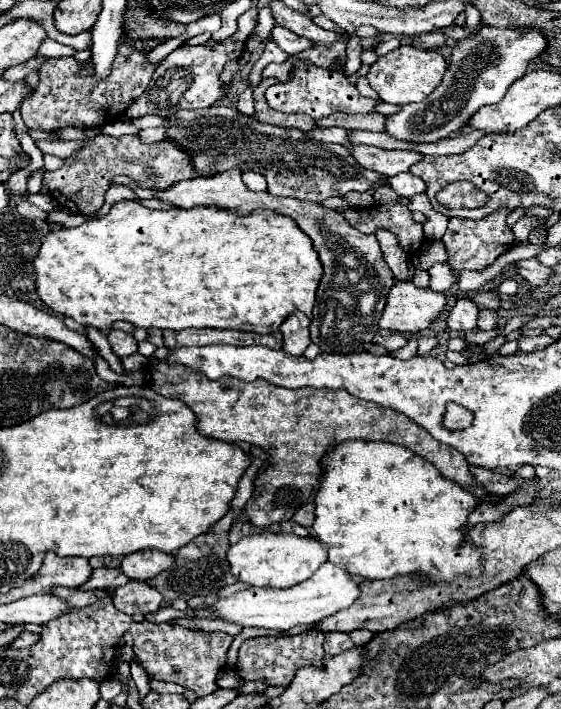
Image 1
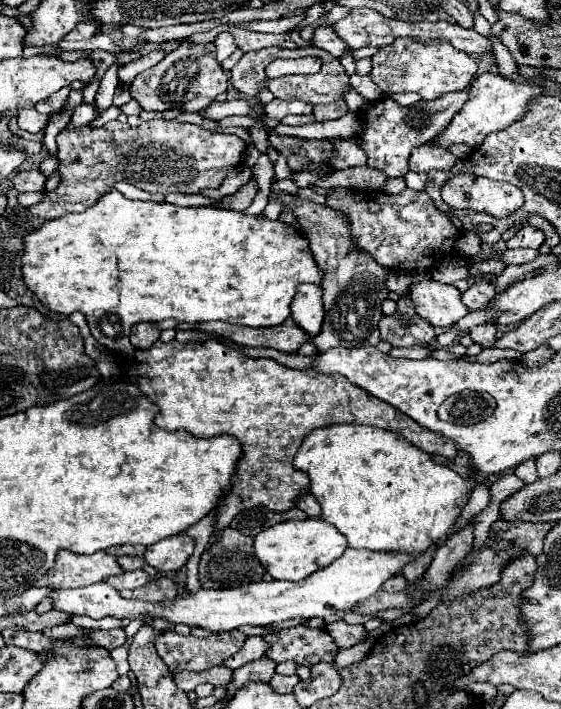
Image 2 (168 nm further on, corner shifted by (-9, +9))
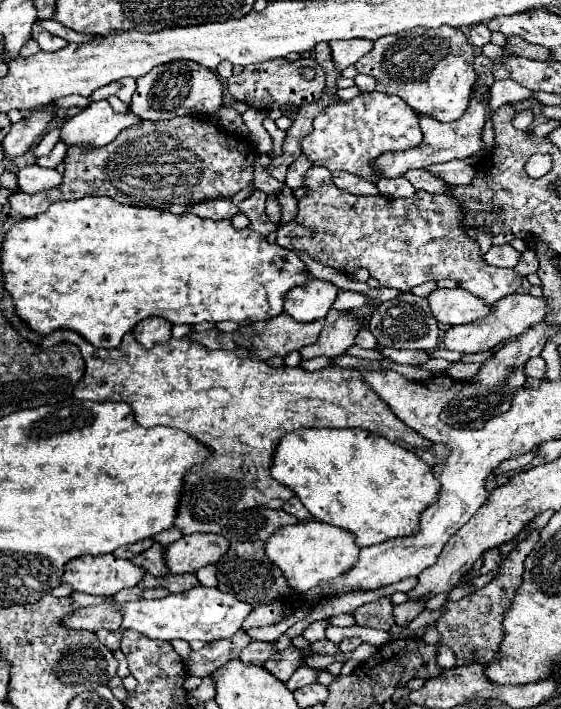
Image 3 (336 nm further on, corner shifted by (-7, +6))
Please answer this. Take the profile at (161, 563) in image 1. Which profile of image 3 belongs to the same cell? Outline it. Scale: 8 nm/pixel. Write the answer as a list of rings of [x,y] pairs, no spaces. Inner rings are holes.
[[[192,534],[166,546],[166,564],[174,574],[196,572],[208,564],[218,564],[230,542],[222,534]]]

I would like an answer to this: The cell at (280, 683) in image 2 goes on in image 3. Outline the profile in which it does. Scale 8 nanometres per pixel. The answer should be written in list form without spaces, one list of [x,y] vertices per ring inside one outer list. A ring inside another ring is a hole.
[[[302,666],[302,668],[298,668],[298,670],[294,672],[294,676],[286,682],[286,686],[294,692],[294,690],[298,690],[298,688],[306,686],[306,684],[316,682],[316,678],[318,678],[318,670],[310,668],[310,666]]]

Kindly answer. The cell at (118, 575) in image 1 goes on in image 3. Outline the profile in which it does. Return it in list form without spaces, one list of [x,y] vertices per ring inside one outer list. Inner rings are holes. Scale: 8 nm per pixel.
[[[154,542],[150,550],[138,554],[136,558],[132,558],[132,562],[142,566],[146,572],[150,572],[154,576],[164,576],[164,574],[168,574],[168,566],[164,564],[164,548],[166,546]]]

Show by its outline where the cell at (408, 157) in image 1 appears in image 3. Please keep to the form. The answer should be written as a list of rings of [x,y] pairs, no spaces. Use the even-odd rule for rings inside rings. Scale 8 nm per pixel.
[[[464,158],[464,160],[450,160],[444,164],[436,164],[428,170],[438,178],[442,178],[446,184],[470,184],[474,178],[474,164],[476,158]]]

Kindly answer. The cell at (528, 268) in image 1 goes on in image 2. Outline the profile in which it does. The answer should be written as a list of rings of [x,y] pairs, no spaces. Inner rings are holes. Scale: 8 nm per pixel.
[[[506,249],[500,259],[504,259],[506,265],[524,265],[534,261],[538,255],[536,249]]]

